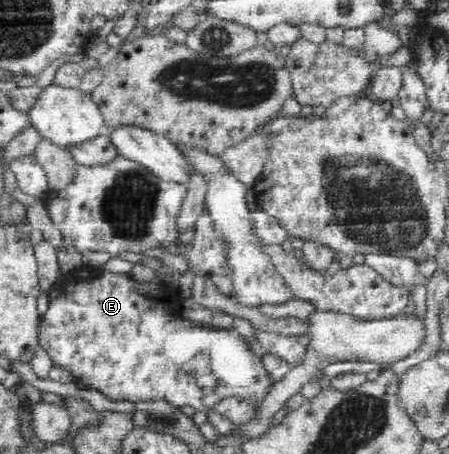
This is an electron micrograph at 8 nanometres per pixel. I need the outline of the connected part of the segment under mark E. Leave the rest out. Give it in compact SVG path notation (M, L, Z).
M90 266L77 267L61 276L59 286L53 296L51 296L49 307L43 315L43 323L39 325L38 343L49 353L55 365L66 369L70 379L101 392L112 401L141 402L151 401L151 399L163 399L177 407L190 405L197 411L213 408L217 403L229 397L241 397L242 399L261 402L269 393L274 382L269 377L269 373L265 371L265 367L263 367L259 351L253 353L253 349L249 347L245 336L233 329L205 329L185 319L181 313L181 305L183 305L181 301L184 299L185 297L181 295L178 281L164 281L161 278L159 284L152 281L141 283L131 279L128 274L107 273Z

